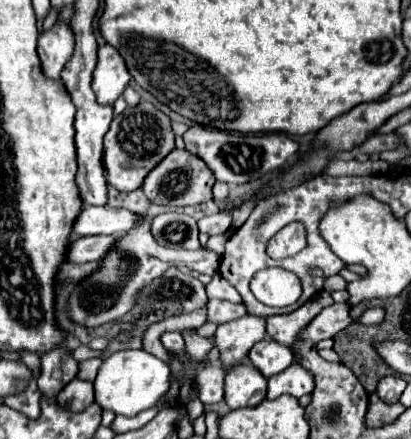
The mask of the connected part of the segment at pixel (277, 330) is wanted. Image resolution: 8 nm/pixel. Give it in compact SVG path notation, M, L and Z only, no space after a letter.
M322 290L290 314L268 316L266 318L266 336L270 336L272 340L276 340L284 346L294 346L300 340L302 330L330 304L332 304L330 294L326 290Z

